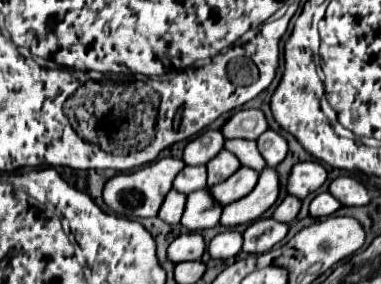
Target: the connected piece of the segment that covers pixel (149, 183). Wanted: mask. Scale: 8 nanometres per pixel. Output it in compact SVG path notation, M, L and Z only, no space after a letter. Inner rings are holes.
M165 157L159 159L151 165L145 165L133 173L121 173L115 175L107 181L105 191L103 191L103 199L109 205L109 209L119 215L119 217L127 217L127 219L141 219L141 217L155 217L159 213L159 207L163 205L165 195L171 191L173 187L173 179L177 177L177 173L185 167L185 163L181 159L175 157Z

